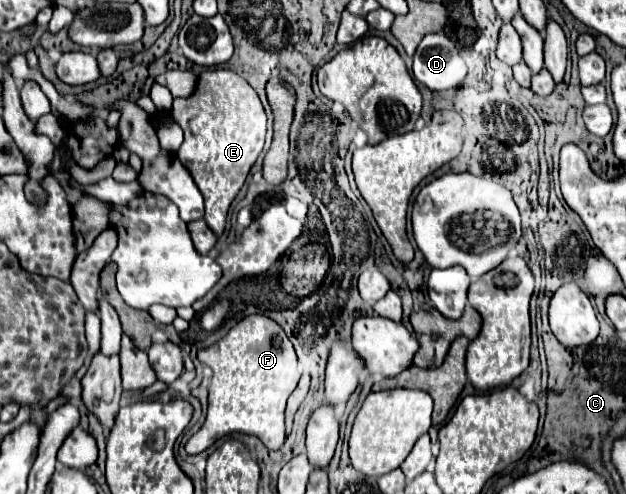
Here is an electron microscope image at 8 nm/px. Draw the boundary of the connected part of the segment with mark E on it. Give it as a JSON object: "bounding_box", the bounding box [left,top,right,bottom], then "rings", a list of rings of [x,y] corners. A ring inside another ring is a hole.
{"bounding_box":[173,68,267,236],"rings":[[[225,68],[207,70],[199,76],[197,90],[189,98],[175,98],[173,118],[183,128],[185,140],[175,156],[191,170],[191,176],[205,198],[205,222],[221,236],[229,206],[263,150],[267,116],[257,92],[245,78]]]}

